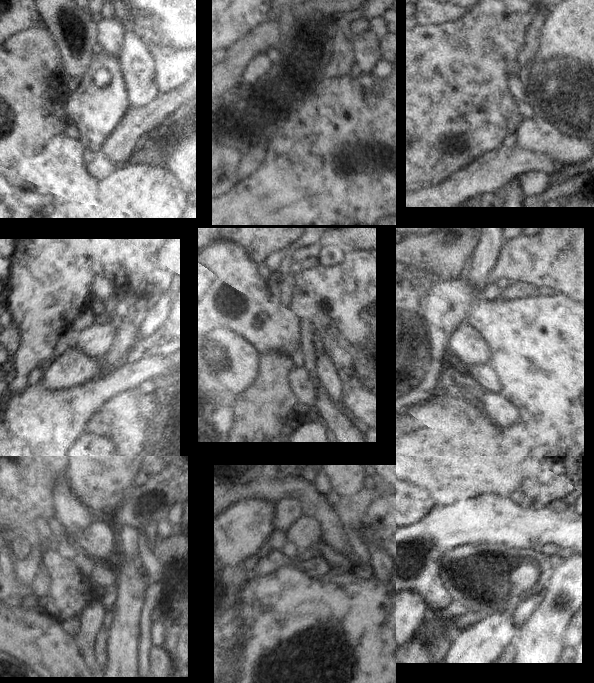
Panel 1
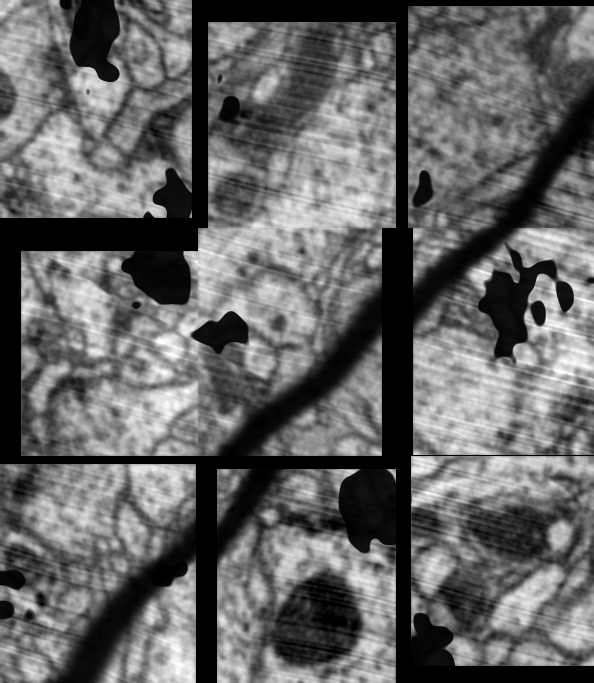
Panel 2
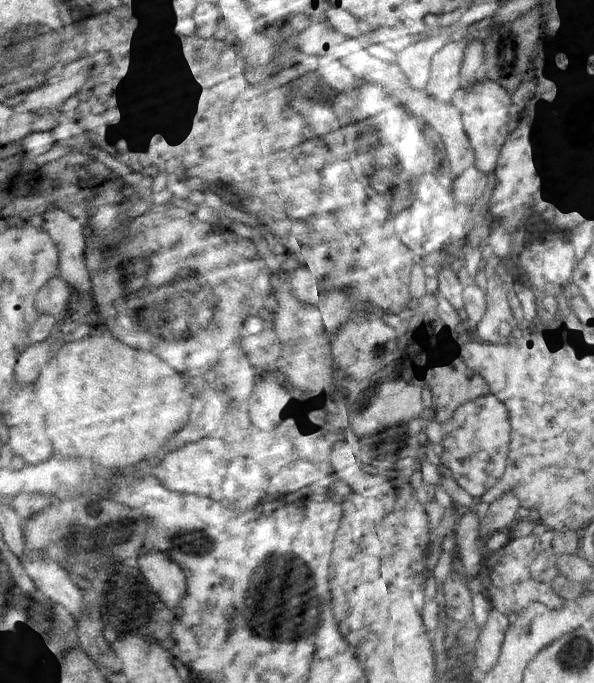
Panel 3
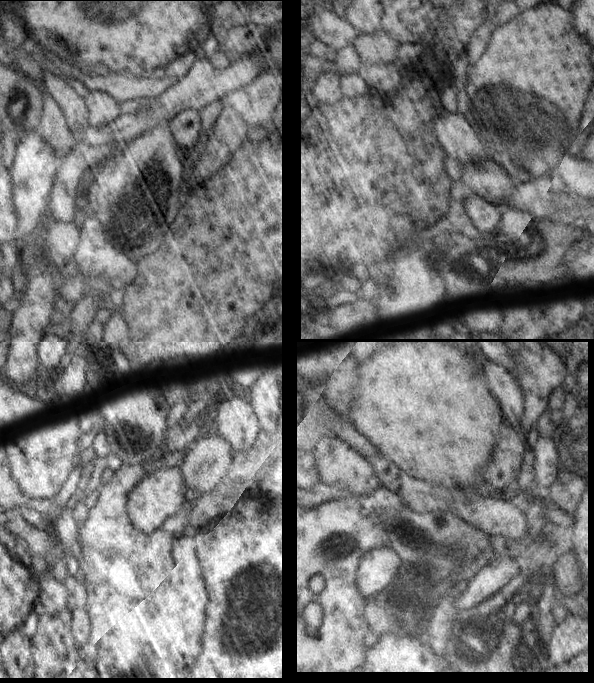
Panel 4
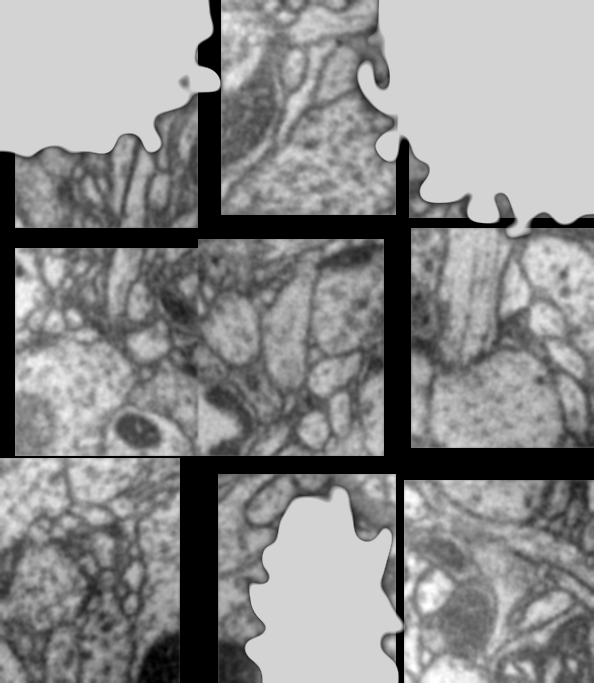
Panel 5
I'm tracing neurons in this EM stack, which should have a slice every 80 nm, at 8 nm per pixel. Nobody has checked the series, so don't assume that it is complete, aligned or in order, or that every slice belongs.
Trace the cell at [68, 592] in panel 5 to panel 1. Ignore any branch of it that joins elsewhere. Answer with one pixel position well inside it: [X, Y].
[70, 591]

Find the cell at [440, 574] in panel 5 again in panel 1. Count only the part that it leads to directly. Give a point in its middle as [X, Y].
[403, 615]

